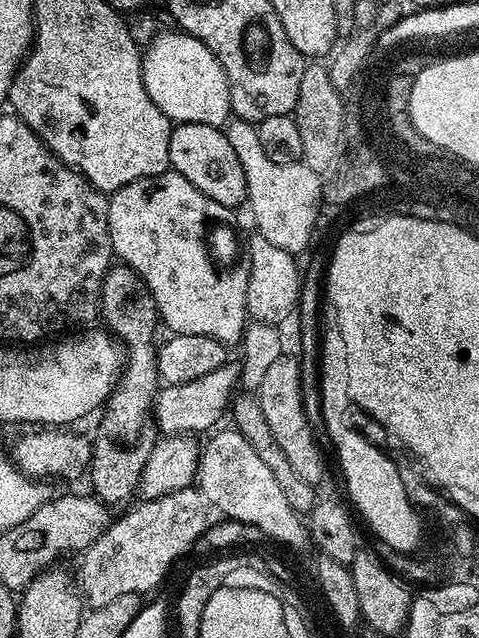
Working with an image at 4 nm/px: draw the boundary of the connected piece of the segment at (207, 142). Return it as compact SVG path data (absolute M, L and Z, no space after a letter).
M201 123L175 124L170 133L170 161L168 165L171 170L186 177L186 181L190 181L190 185L194 185L194 189L198 189L207 199L218 201L218 205L236 209L239 208L240 202L243 204L248 198L246 174L243 172L241 162L238 161L237 154L234 153L233 146L230 145L221 128Z

